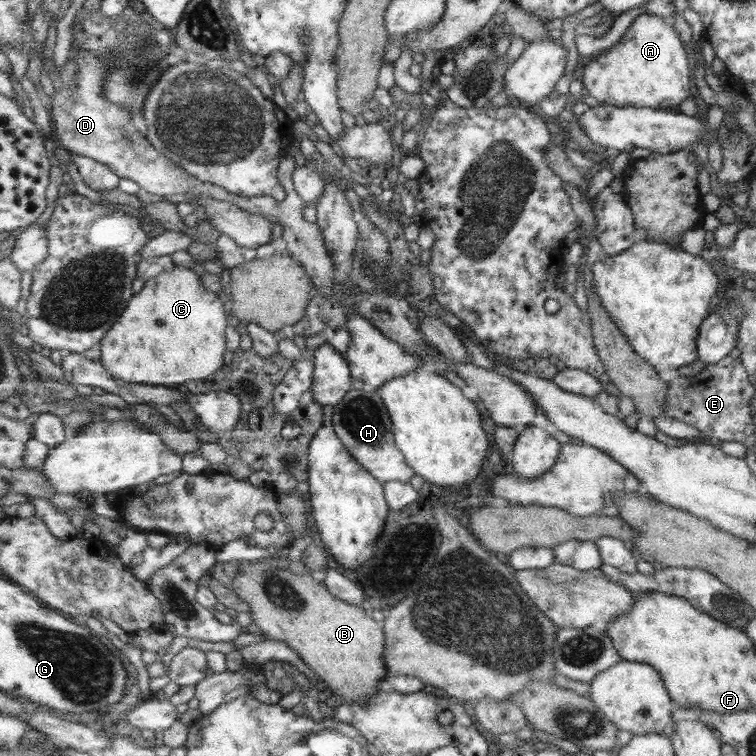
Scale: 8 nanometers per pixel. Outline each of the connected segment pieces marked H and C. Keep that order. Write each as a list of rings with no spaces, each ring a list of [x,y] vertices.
[[[351,388],[335,408],[333,422],[343,444],[373,476],[378,477],[384,484],[393,480],[409,483],[416,472],[395,442],[394,420],[391,418],[381,393],[377,390],[365,392]]]
[[[176,266],[174,272],[145,282],[142,290],[134,294],[124,315],[103,338],[99,361],[119,380],[137,384],[171,387],[191,379],[206,379],[225,366],[226,331],[231,319],[228,305],[211,293],[193,270]]]

